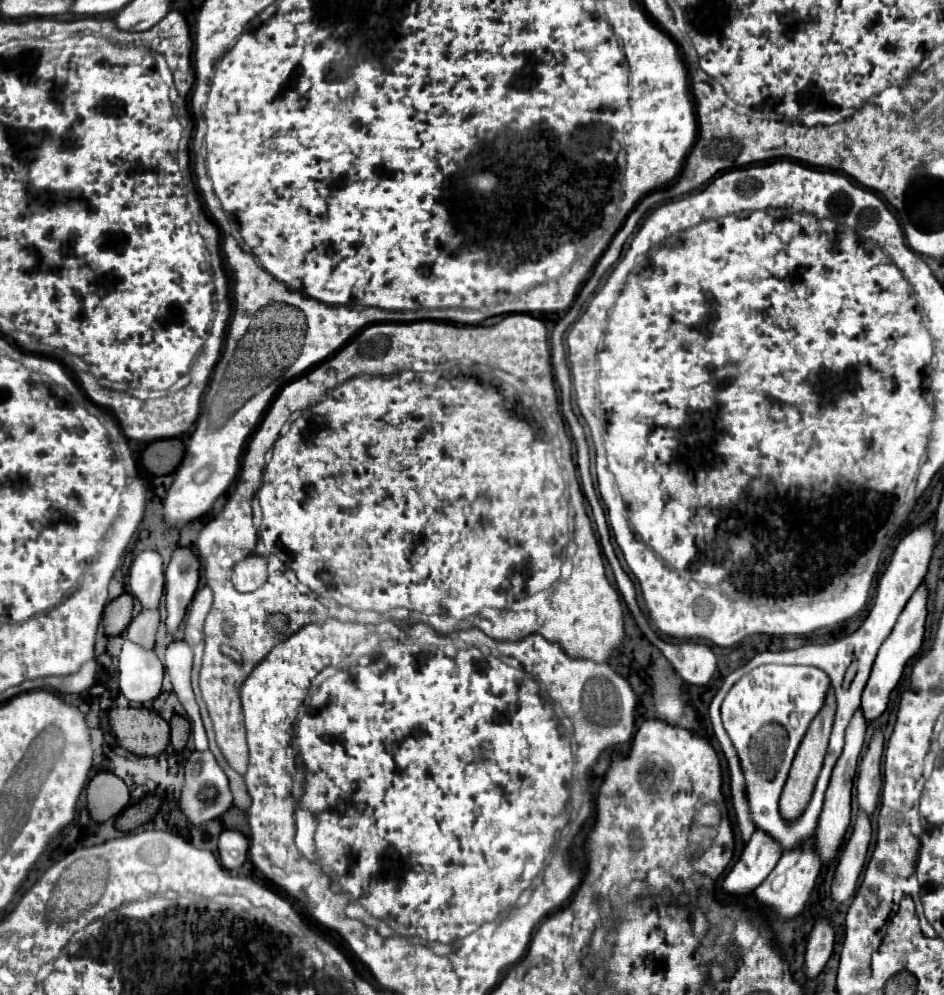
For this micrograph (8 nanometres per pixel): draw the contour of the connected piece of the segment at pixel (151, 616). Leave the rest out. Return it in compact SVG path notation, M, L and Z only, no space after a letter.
M141 611L127 627L125 637L129 641L135 641L137 645L143 645L145 649L153 649L155 645L155 633L159 627L159 611Z

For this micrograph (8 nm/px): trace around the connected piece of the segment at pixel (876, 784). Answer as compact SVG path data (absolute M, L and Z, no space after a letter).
M877 731L871 739L871 745L861 759L859 777L857 777L857 803L863 813L873 815L881 791L881 753L883 753L883 735Z

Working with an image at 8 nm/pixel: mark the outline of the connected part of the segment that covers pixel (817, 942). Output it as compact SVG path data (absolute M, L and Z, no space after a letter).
M817 921L817 925L811 931L811 937L807 941L807 953L805 953L805 977L815 979L827 959L833 951L833 927L829 921Z

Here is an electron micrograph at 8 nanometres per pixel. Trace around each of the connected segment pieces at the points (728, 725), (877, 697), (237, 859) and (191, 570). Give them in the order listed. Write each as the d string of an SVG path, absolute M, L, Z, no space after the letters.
M761 665L739 679L733 689L727 693L721 705L721 719L735 751L739 751L739 761L745 777L747 803L751 807L751 821L755 829L767 833L773 841L779 841L781 851L785 853L785 839L793 839L793 825L785 823L779 815L779 795L787 781L787 773L795 751L799 747L799 725L811 725L815 713L825 707L825 699L829 695L829 677L817 667L791 667L791 665Z
M921 585L913 593L913 597L909 599L909 603L905 605L905 609L903 609L897 625L893 627L891 635L885 639L885 643L879 649L879 655L875 659L871 677L869 677L867 687L863 691L863 697L861 697L861 711L863 711L865 723L873 723L875 719L879 719L885 713L885 709L889 705L889 695L897 687L897 683L901 681L901 675L903 675L903 669L905 669L907 661L915 653L919 653L921 643L923 643L923 633L925 633L925 615L927 615L927 587Z
M223 831L219 835L219 861L225 869L233 871L237 867L243 865L243 861L247 859L247 849L249 849L249 841L239 833L239 831Z
M177 549L165 571L165 605L167 635L173 635L181 625L187 605L199 585L199 561L189 549Z

